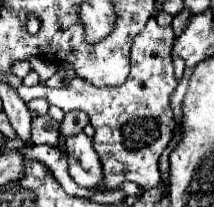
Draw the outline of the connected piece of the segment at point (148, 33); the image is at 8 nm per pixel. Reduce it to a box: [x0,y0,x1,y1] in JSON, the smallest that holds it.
[18,17,176,191]

